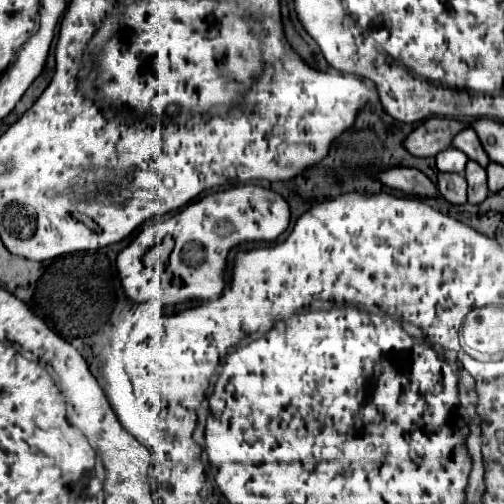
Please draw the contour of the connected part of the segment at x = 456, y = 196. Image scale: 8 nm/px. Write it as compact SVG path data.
M440 173L438 191L450 203L466 203L466 179L458 173Z

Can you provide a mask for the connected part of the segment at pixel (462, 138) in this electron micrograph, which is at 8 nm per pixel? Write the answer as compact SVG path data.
M472 127L462 129L462 131L454 137L452 147L456 147L456 149L464 151L470 159L476 159L482 167L486 167L486 165L488 165L488 161L490 161L490 159L488 159L488 155L486 155L486 151L482 149L482 145L480 145L480 141L478 141L478 135L474 133L474 129L472 129Z

